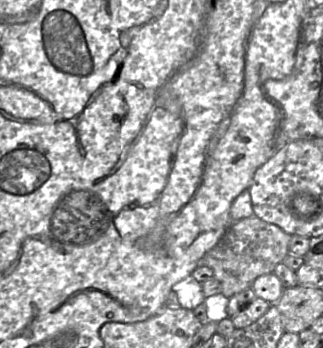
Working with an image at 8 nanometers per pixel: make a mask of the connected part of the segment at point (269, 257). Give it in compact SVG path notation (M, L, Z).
M252 215L232 222L219 242L204 255L201 264L212 269L213 277L221 283L222 294L230 298L251 287L257 277L272 273L283 262L289 254L291 236L279 226Z

